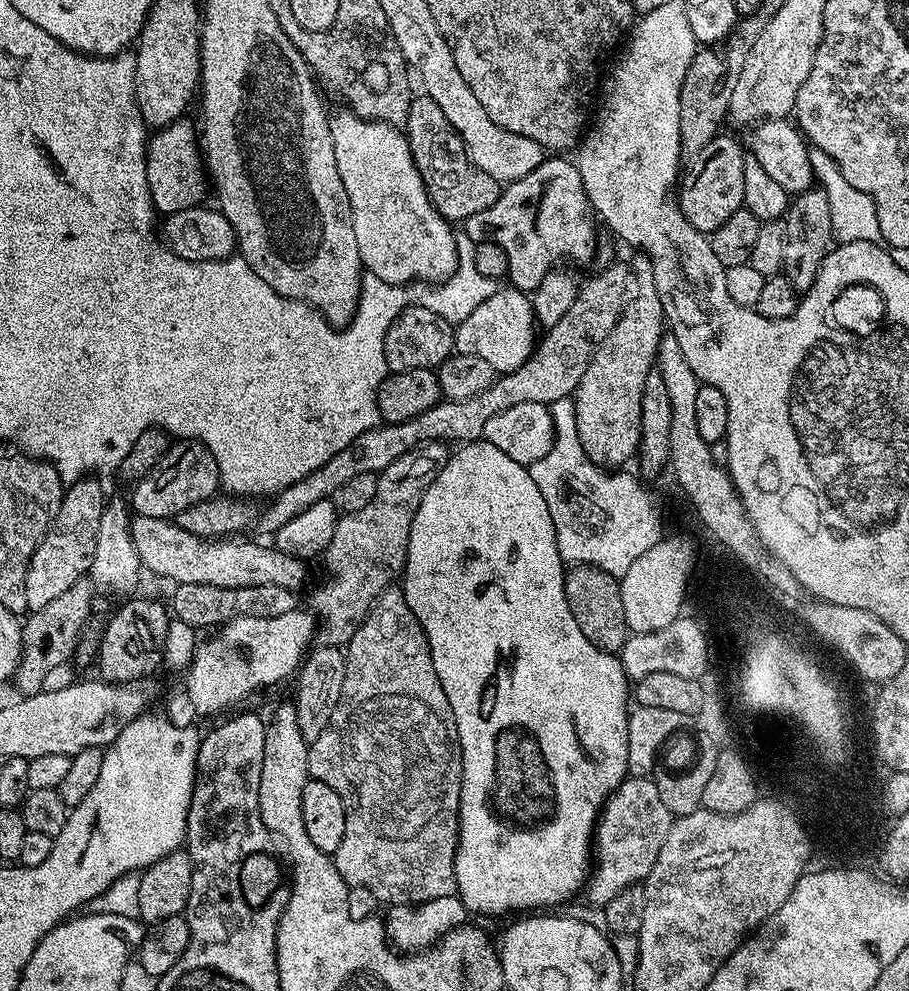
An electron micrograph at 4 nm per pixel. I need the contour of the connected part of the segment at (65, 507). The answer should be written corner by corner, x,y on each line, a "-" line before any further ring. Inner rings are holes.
85,478
77,484
67,485
58,514
28,563
26,602
32,612
42,610
54,602
54,598
66,594
74,582
85,579
92,571
94,546
98,546
98,522
106,503
104,488
96,480
99,479

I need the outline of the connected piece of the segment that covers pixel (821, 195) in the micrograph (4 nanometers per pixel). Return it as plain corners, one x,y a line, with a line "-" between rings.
819,186
807,188
805,192
797,192
791,197
787,212
782,217
786,230
786,247
782,258
784,271
782,275
794,286
797,294
803,294
814,286
814,278
818,278
818,270
822,270
822,262
834,247
834,237
830,226
830,198
826,198
824,189

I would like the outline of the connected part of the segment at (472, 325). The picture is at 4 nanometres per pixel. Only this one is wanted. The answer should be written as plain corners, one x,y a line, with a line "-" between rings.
511,286
501,287
474,314
455,325
455,351
462,356
473,356
490,362
497,374
513,372
527,362
538,344
538,323
529,293

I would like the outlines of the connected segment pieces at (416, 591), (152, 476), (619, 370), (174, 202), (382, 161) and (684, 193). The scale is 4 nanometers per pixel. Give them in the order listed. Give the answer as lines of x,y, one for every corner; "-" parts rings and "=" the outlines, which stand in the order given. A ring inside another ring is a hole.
483,438
457,447
449,455
446,466
430,490
426,490
422,506
418,506
418,514
414,514
408,558
404,561
402,573
402,591
404,601
424,628
438,682
442,682
442,690
446,690
446,698
458,726
464,785
460,795
460,837
456,847
456,892
472,914
481,912
484,916
500,916
503,912
528,914
533,910
552,910
555,904
564,904
579,892
581,895
594,868
594,833
598,828
600,813
608,797
630,776
630,679
619,655
598,650
598,646
594,646
594,642
590,642
590,638
578,630
578,622
574,622
574,614
566,598
565,575
566,563
559,554
554,522
529,469
514,462
510,454
502,454
498,446
=
176,442
146,478
135,481
130,508
135,515
146,518
174,518
188,506
211,500
220,488
220,471
214,454
204,444
=
636,254
630,260
630,272
634,277
634,291
621,310
614,330
610,330
604,341
596,345
590,366
586,366
586,374
582,374
582,382
574,393
578,438
593,463
605,470
619,469
616,468
619,464
624,464
631,456
633,459
637,455
642,422
642,394
646,390
646,378
654,370
660,339
666,334
662,298
658,298
658,286
654,286
652,263
648,261
647,255
=
181,118
166,128
159,129
150,139
147,156
147,184
152,204
157,211
169,216
184,209
199,207
210,190
200,136
196,127
=
350,110
344,112
333,111
328,117
330,126
330,138
334,142
334,158
338,162
338,174
342,178
342,186
346,186
346,194
350,198
350,214
354,222
354,239
358,242
358,254
364,263
364,272
382,278
382,282
391,284
410,284
413,282
443,282
449,280
456,273
458,257
456,254
457,233
452,232
453,225
441,216
428,194
428,184
425,177
420,175
420,165
412,156
412,150
408,146
405,133
399,127
386,124
383,120
364,120
356,116
=
721,134
715,136
710,146
706,146
696,160
691,161
689,168
692,169
683,173
678,184
678,203
690,226
705,234
711,234
718,230
718,226
722,226
722,222
726,222
726,218
730,218
730,214
744,207
742,170
745,155
741,141
739,144
734,137

